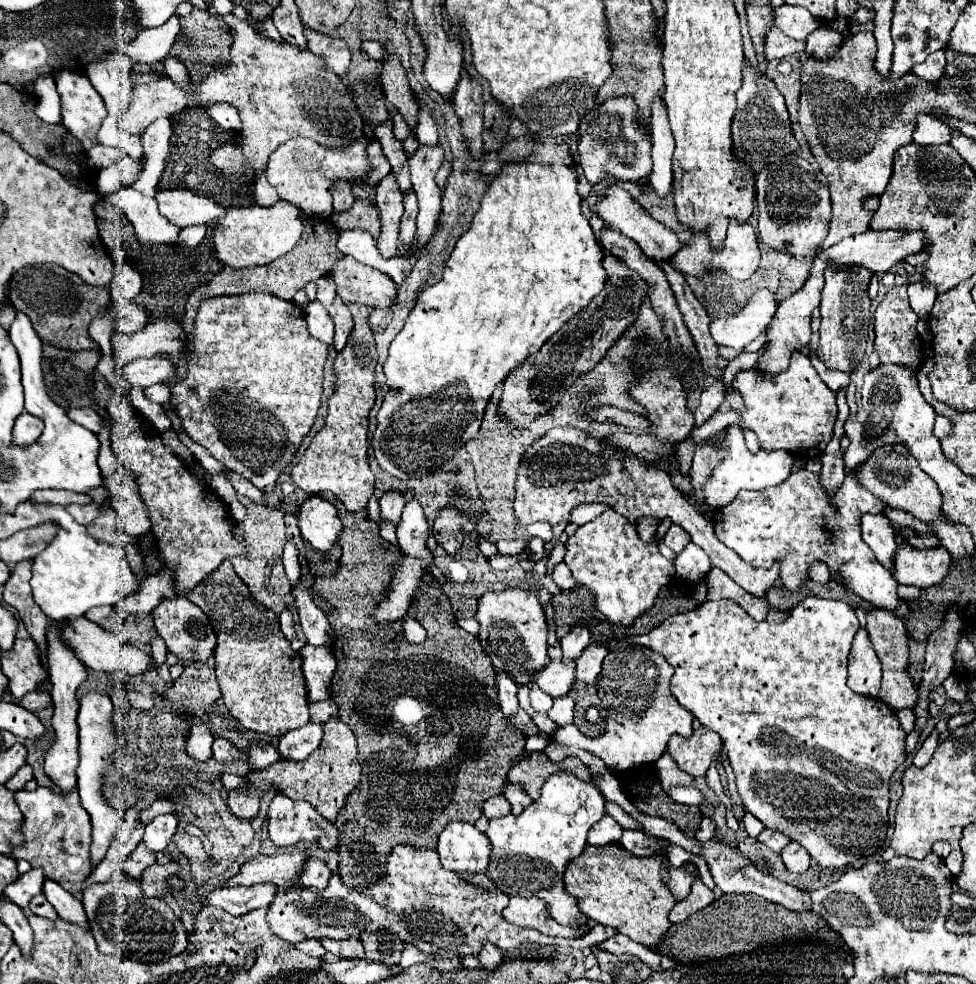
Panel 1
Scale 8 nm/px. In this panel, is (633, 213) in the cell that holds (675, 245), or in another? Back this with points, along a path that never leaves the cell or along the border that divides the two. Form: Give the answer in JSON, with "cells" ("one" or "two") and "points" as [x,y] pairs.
{"cells":"one","points":[[653,228]]}

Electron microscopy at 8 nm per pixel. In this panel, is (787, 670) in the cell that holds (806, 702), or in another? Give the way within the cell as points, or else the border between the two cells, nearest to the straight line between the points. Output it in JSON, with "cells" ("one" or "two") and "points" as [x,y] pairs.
{"cells":"one","points":[[797,692]]}

